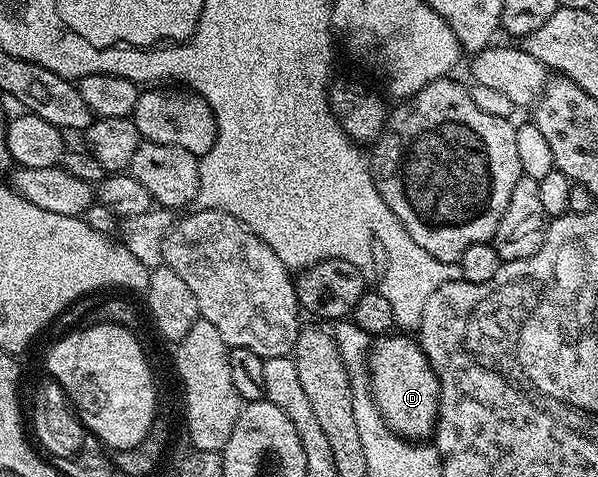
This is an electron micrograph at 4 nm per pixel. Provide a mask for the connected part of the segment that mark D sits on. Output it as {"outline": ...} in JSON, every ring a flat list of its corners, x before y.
{"outline":[[400,333,381,336,369,348,366,377,369,393,392,433,405,440,424,441,435,432,440,381,419,342,408,337]]}

